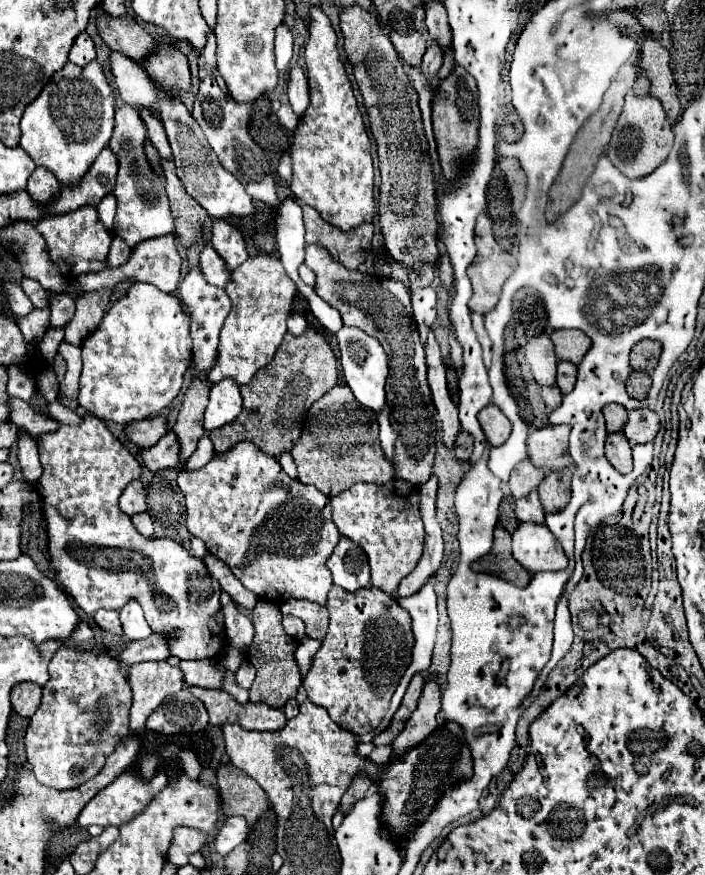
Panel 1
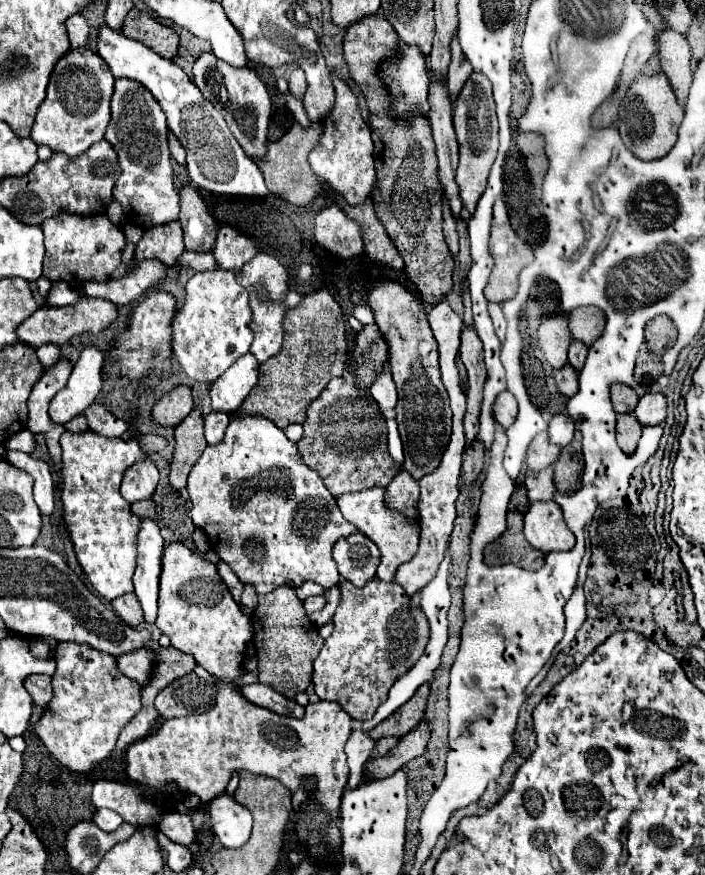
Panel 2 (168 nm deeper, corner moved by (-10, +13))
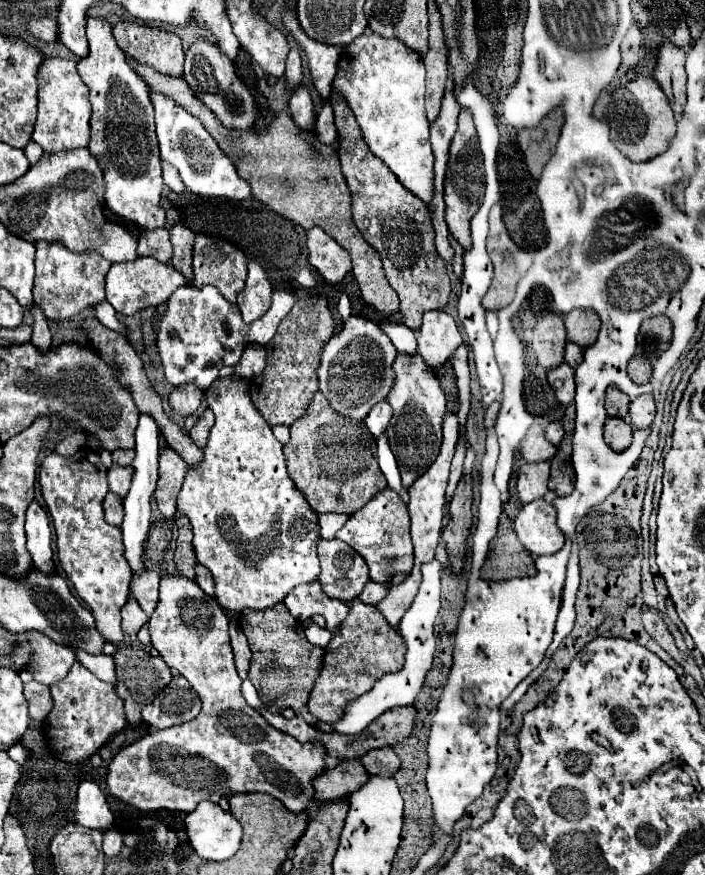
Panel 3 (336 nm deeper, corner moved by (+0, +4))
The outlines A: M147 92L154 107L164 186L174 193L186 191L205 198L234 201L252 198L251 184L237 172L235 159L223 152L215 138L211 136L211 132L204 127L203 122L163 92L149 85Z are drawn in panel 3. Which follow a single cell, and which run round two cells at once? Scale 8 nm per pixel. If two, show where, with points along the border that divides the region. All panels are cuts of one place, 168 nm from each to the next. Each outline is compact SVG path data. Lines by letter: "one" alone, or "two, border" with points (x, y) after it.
A: two, border (162, 160), (164, 159), (169, 162), (178, 172), (185, 190)

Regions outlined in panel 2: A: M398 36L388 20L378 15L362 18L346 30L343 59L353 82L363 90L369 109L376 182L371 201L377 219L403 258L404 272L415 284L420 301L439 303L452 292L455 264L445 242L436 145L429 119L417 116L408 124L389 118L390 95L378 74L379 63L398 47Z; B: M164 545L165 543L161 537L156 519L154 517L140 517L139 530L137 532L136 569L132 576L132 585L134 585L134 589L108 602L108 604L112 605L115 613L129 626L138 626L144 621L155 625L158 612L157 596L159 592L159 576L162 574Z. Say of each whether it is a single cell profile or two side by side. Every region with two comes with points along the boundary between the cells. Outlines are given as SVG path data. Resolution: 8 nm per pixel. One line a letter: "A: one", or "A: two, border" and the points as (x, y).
A: one
B: two, border (133, 590), (140, 604), (144, 620)

